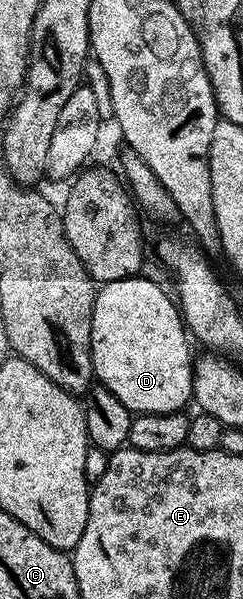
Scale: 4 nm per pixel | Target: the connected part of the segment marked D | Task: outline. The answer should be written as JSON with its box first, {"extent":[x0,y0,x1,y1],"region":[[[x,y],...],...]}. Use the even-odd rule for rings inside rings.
{"extent":[92,277,195,415],"region":[[[130,277],[123,280],[115,280],[112,283],[104,283],[95,292],[95,304],[92,311],[92,369],[94,371],[94,378],[98,380],[102,386],[108,387],[110,391],[115,394],[117,401],[121,401],[133,413],[142,413],[145,415],[168,415],[174,411],[182,412],[183,406],[186,403],[190,404],[193,399],[193,392],[191,386],[195,380],[195,373],[193,370],[193,358],[191,359],[191,347],[187,344],[189,340],[189,332],[181,318],[180,312],[172,303],[167,303],[167,295],[161,288],[155,287],[155,283],[151,279],[143,279],[144,277]]]}

